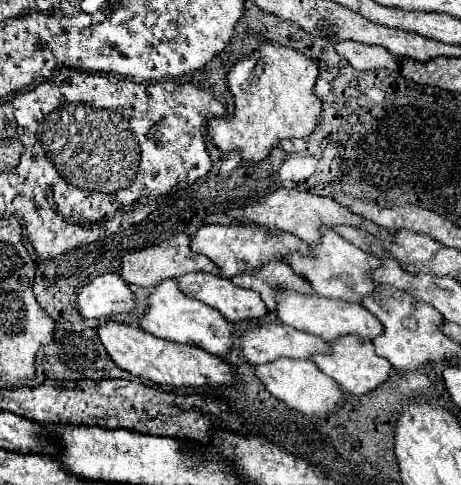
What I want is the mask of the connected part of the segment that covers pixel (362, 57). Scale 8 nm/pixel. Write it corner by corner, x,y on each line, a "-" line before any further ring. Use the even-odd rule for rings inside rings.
341,40
337,42
335,50
355,70
375,70
375,68
399,70
397,56
389,54
389,50
385,50
383,46
369,46
369,44
359,44
353,40

